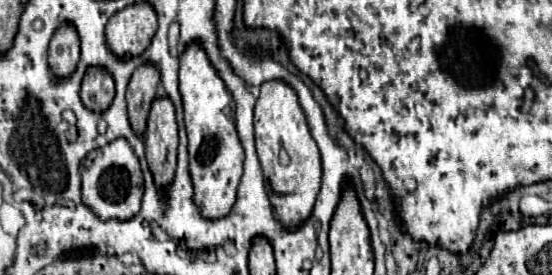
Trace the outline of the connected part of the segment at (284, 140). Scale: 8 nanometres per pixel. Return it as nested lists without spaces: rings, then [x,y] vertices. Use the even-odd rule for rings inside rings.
[[[281,80],[265,82],[255,106],[255,144],[257,156],[263,168],[263,176],[269,184],[269,200],[275,218],[287,228],[299,228],[313,212],[315,198],[321,186],[321,156],[317,144],[307,128],[305,114],[297,102],[295,90],[291,90]],[[285,150],[291,158],[287,166],[281,166],[279,152]]]

